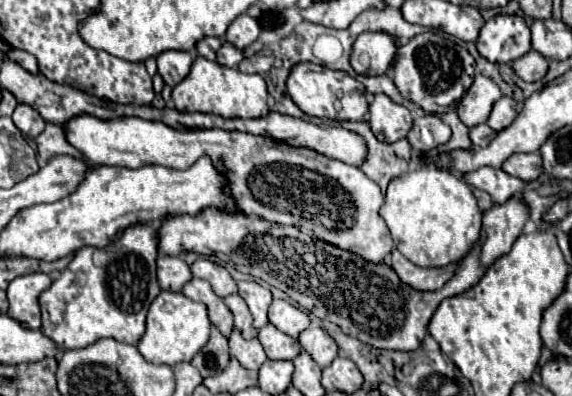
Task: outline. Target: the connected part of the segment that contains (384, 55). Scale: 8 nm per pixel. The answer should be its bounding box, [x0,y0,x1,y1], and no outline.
[351,33,397,75]

